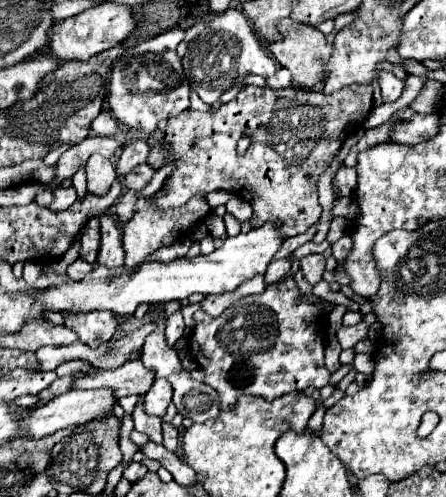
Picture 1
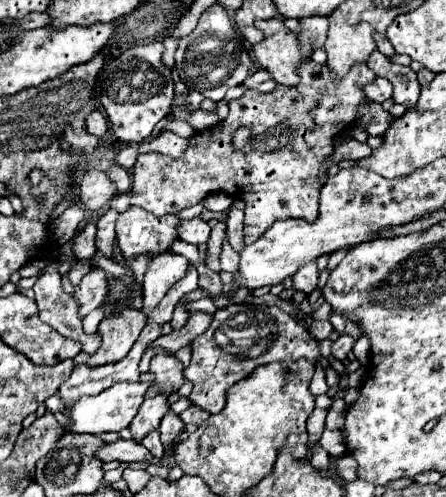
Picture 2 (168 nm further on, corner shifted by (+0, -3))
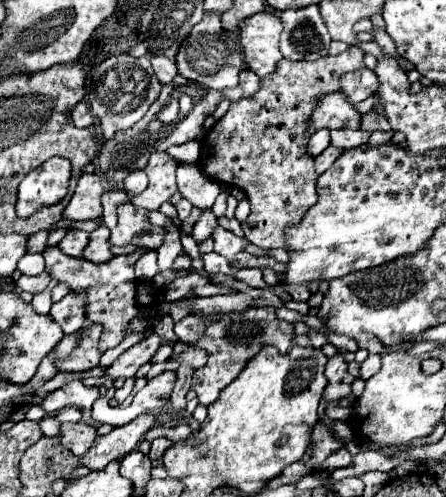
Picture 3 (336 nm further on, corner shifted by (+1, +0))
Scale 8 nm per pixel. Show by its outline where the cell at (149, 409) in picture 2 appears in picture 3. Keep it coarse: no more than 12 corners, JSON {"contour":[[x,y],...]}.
{"contour":[[146,413],[94,441],[80,465],[102,471],[134,451],[154,425]]}

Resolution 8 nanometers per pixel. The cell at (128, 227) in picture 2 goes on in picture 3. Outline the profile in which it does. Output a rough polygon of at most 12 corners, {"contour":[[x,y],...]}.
{"contour":[[132,203],[118,207],[118,225],[110,245],[126,245],[150,227],[146,209]]}

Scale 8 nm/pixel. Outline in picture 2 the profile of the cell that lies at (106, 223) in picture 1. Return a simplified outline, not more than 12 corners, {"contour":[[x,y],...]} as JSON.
{"contour":[[103,268],[91,272],[75,286],[79,316],[101,306],[109,292]]}

